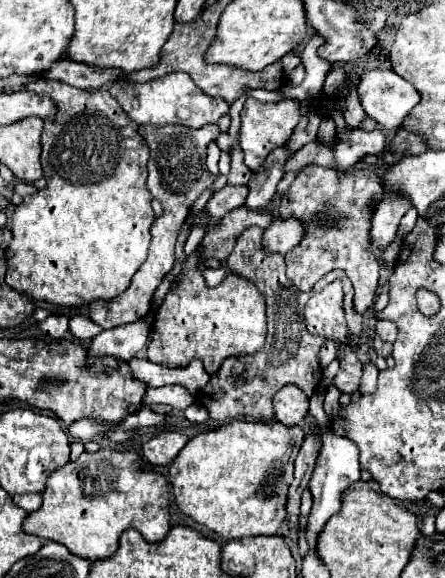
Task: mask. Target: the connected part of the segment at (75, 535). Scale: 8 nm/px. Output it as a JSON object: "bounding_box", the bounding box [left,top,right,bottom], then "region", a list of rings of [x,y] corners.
{"bounding_box":[22,451,172,561],"region":[[[136,451],[82,453],[66,469],[50,475],[42,497],[42,507],[26,515],[22,529],[40,539],[58,541],[88,561],[112,557],[118,551],[120,535],[130,527],[138,529],[150,543],[162,541],[172,529],[168,479]]]}

